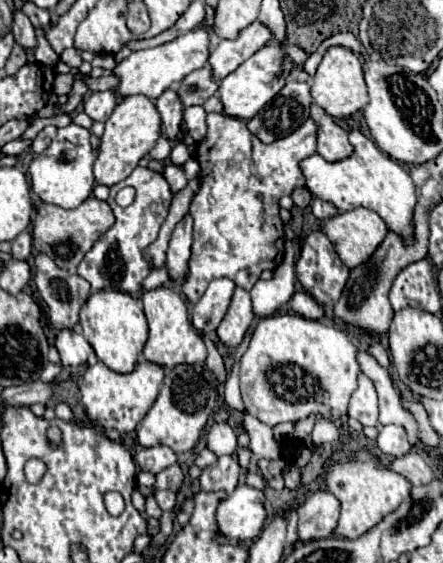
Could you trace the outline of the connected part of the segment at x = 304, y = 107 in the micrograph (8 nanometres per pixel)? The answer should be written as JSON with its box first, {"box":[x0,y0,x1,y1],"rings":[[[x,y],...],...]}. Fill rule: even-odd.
{"box":[248,82,310,144],"rings":[[[288,82],[266,108],[248,120],[248,130],[270,144],[306,122],[310,118],[310,104],[310,86],[306,82]]]}

